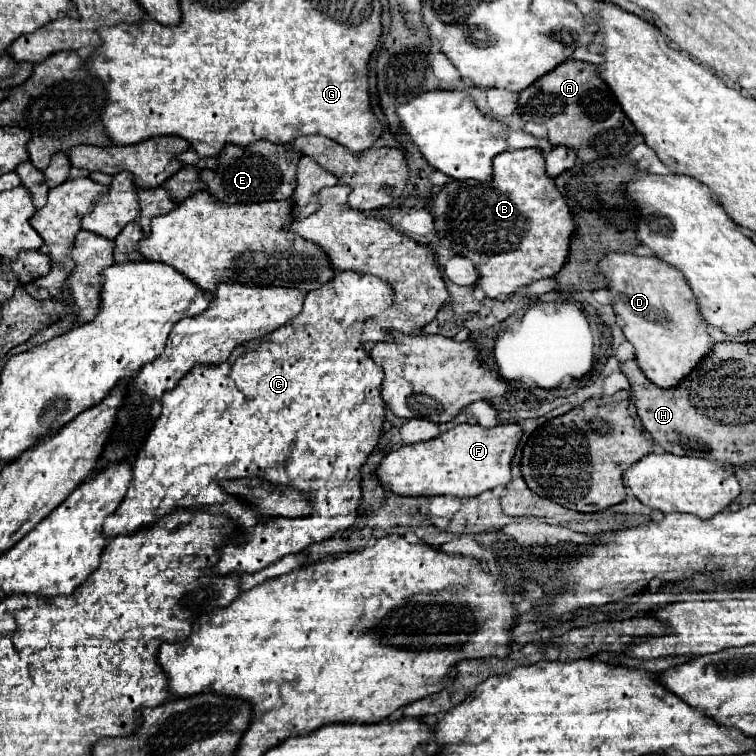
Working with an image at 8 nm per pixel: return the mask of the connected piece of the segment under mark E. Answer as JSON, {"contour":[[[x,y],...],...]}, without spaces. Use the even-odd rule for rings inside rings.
{"contour":[[[258,140],[250,146],[226,146],[218,156],[216,170],[202,170],[200,180],[206,184],[206,192],[220,204],[260,204],[270,200],[288,200],[296,186],[296,166],[300,154],[292,152],[292,144],[272,144]]]}

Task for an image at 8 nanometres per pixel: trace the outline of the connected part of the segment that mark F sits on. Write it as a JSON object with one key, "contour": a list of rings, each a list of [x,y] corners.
{"contour":[[[458,424],[432,440],[392,450],[380,462],[376,476],[386,490],[400,496],[478,496],[510,482],[510,460],[520,436],[522,432],[518,424],[500,424],[494,428]]]}

